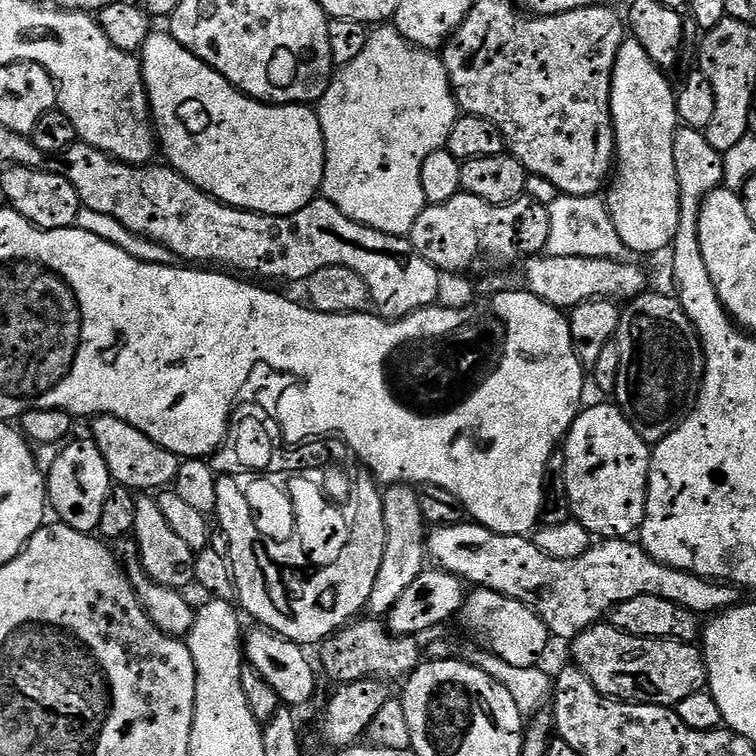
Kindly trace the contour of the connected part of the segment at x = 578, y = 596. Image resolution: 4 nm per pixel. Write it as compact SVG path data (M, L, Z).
M461 522L433 527L426 536L426 556L431 563L432 560L436 563L433 565L441 572L449 572L469 585L500 592L524 603L542 620L556 640L565 642L575 640L579 632L585 632L593 624L601 623L615 605L630 602L630 598L639 596L666 598L666 602L674 602L697 614L719 614L741 603L741 589L707 576L695 576L693 572L671 568L669 564L659 564L643 546L636 542L631 544L632 542L628 538L601 539L593 543L592 547L586 550L586 554L578 558L559 560L542 554L542 550L538 550L538 546L528 536L507 536L491 532L475 522Z

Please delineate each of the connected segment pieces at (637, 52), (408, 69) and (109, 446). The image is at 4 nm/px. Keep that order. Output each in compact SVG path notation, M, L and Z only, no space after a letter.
M631 38L625 39L624 45L618 50L618 58L614 62L614 70L612 71L612 125L614 126L614 134L616 135L616 159L614 161L614 179L611 181L612 193L606 196L608 213L614 222L614 230L618 230L618 238L622 238L622 242L634 254L640 252L660 252L671 245L672 240L676 237L678 230L678 210L680 209L680 195L678 194L678 178L674 170L674 134L678 127L676 119L676 92L674 88L668 85L669 77L660 71L658 66L654 66L654 62L650 62L650 54L646 54L646 50L642 50L642 46L638 46L638 42Z
M376 26L368 33L366 47L354 62L350 62L343 70L337 71L332 77L332 85L326 90L326 94L318 101L315 109L316 116L322 126L324 135L324 182L322 185L323 199L329 200L332 204L339 204L352 208L392 208L392 224L390 230L395 236L407 237L411 233L418 214L426 207L426 201L422 194L422 162L430 158L430 154L441 151L447 145L450 138L450 130L458 118L456 99L452 93L450 80L446 74L443 55L427 48L415 48L414 45L402 38L400 32L394 26Z
M97 416L91 421L91 424L90 439L98 446L98 450L102 450L102 458L106 458L106 466L117 485L131 489L136 494L152 494L157 490L167 489L175 481L181 462L181 457L177 456L176 453L158 446L150 437L142 434L142 430L138 430L124 420L113 416Z

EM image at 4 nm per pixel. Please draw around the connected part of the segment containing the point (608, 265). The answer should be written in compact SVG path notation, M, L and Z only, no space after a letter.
M541 254L523 261L523 287L550 306L571 310L586 300L631 302L645 291L644 272L636 262L602 258L558 258Z

